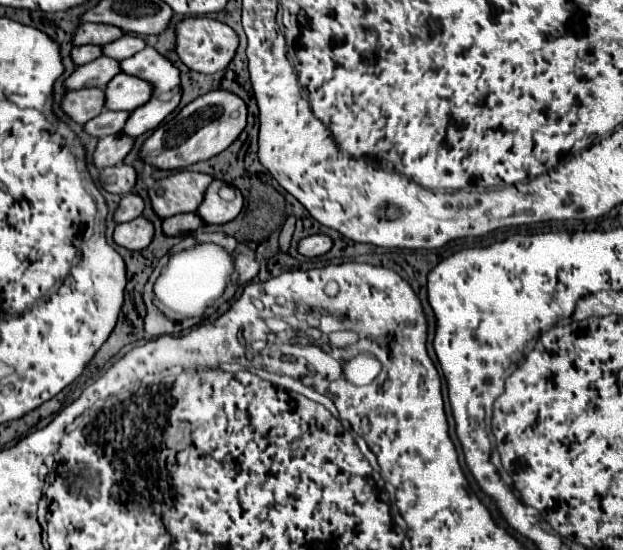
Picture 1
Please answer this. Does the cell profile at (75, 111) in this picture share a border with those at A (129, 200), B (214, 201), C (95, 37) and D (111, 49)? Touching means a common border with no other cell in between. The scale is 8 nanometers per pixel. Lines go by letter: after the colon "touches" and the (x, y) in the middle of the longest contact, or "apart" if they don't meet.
A: apart
B: apart
C: apart
D: apart

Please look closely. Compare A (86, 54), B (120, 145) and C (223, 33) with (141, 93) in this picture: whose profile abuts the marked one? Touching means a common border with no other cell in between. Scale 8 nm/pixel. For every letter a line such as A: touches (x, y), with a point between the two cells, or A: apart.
A: apart
B: apart
C: apart

